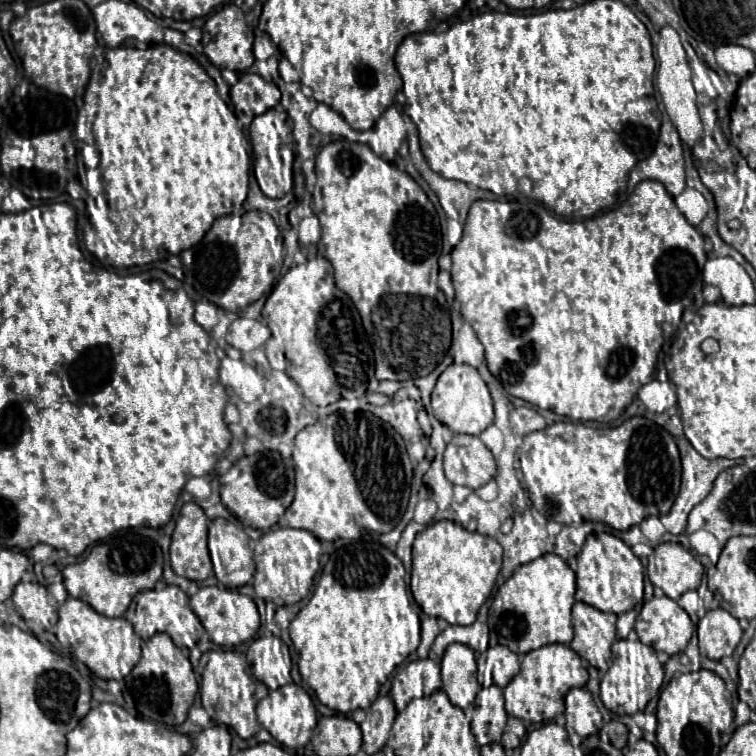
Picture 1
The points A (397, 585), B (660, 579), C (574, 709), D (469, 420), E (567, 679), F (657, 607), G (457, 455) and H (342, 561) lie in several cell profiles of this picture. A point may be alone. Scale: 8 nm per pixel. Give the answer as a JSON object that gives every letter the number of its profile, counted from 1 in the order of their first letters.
{"A":1,"B":2,"C":3,"D":4,"E":5,"F":6,"G":7,"H":1}

